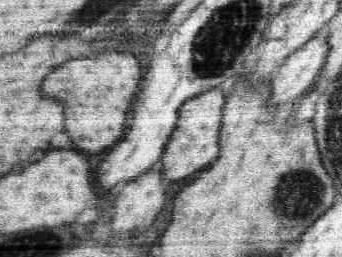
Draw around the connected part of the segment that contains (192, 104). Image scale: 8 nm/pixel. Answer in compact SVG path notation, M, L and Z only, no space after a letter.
M217 88L211 89L211 92L205 91L184 102L180 108L179 122L175 132L165 145L161 158L165 182L185 178L216 160L220 154L219 138L225 103L226 96L223 96L223 92L219 92Z

